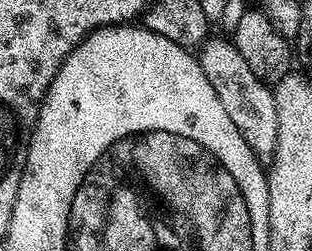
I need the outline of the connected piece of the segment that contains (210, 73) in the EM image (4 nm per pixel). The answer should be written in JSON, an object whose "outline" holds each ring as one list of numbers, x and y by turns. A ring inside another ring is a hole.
{"outline":[[214,37,205,39,198,50,197,58,202,72,205,73,205,77,216,90,225,113,244,137,246,144,261,159,270,158,275,152,277,133,279,132,272,88,256,77,253,69,246,64,245,57,230,40,214,39]]}

